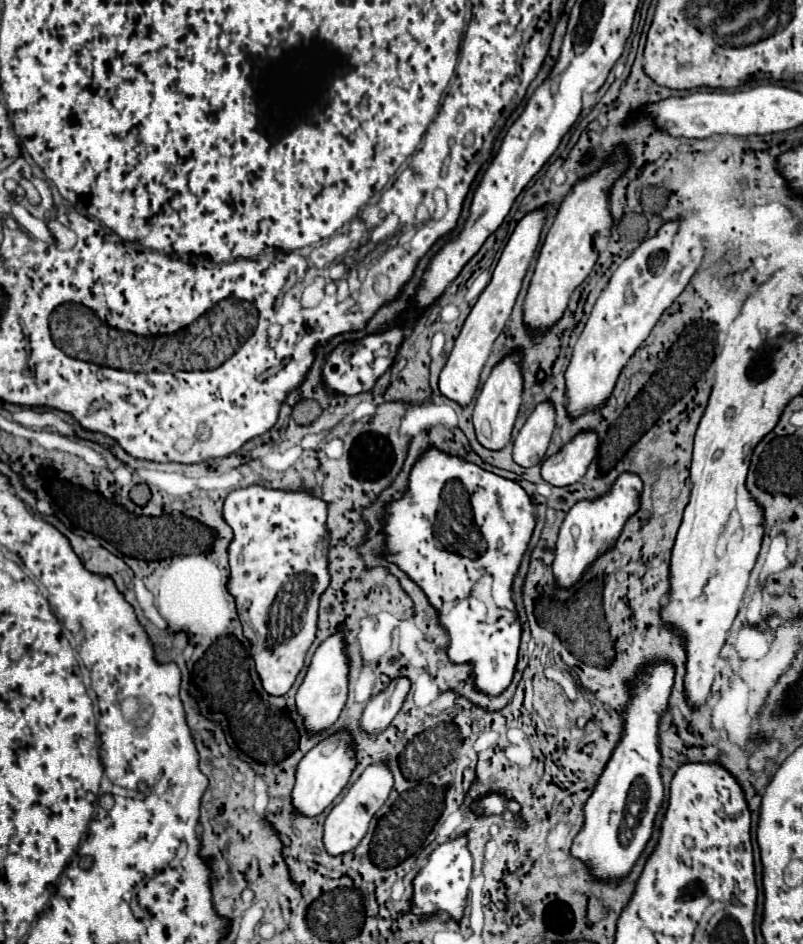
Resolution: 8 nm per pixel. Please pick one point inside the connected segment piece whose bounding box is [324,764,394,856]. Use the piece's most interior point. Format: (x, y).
(346, 824)

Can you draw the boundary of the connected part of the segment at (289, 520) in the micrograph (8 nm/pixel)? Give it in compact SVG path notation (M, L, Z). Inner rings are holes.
M248 486L228 494L222 518L234 532L228 544L230 578L226 590L236 600L236 612L244 638L250 642L250 656L264 692L284 696L314 642L318 598L330 584L326 568L326 502L308 492Z

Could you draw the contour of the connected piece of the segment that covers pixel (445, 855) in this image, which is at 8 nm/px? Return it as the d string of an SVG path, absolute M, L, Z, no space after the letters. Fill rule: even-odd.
M460 834L458 838L448 840L438 848L434 848L432 854L428 856L428 864L422 866L416 878L412 880L410 912L416 916L430 916L442 910L452 920L460 922L468 902L470 880L472 880L472 854L468 850L468 836Z

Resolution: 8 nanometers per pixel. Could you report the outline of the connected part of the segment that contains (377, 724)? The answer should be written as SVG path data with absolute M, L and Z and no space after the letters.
M398 678L384 692L380 692L376 698L372 698L366 704L364 714L360 718L360 726L366 732L366 736L374 738L390 726L390 722L394 720L394 716L398 714L402 702L404 702L408 690L410 690L408 678Z

